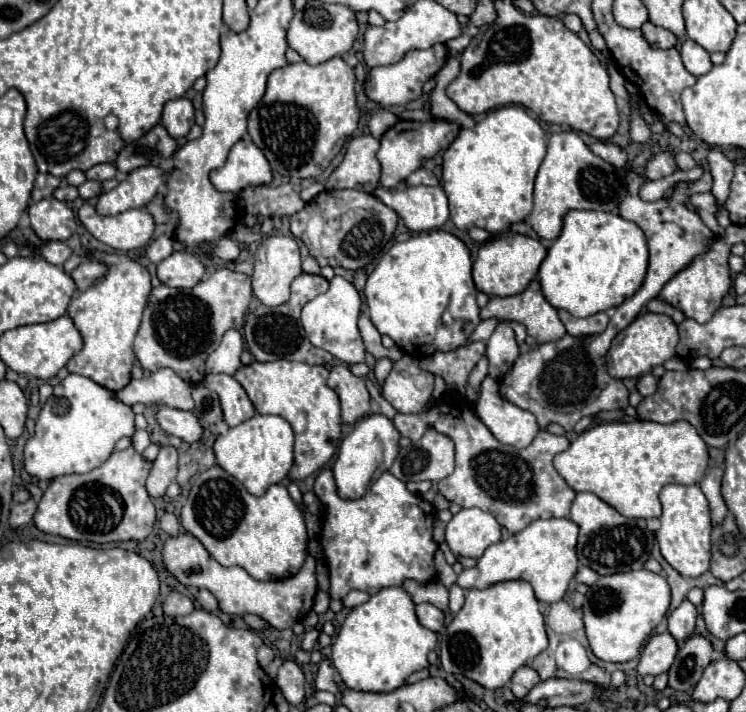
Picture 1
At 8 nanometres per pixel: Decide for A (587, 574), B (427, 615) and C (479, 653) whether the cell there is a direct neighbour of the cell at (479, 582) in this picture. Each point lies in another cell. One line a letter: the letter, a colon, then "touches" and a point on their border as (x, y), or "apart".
A: touches (575, 573)
B: apart
C: touches (507, 581)

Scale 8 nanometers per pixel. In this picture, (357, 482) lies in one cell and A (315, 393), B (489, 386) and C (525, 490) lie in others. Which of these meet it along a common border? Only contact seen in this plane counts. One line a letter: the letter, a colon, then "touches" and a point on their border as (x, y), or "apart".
A: touches (339, 443)
B: apart
C: touches (395, 428)

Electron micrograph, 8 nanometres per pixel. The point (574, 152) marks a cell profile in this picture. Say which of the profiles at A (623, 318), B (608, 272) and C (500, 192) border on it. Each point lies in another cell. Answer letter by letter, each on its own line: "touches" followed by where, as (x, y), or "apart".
A: touches (626, 192)
B: touches (579, 209)
C: touches (536, 176)

